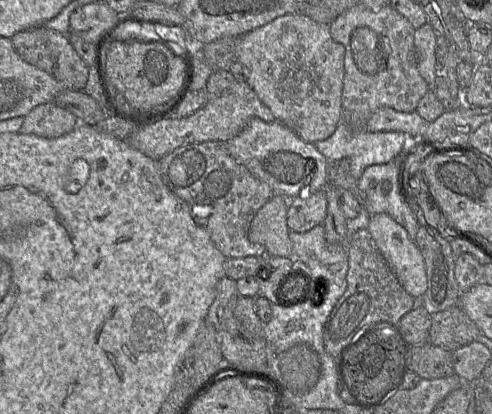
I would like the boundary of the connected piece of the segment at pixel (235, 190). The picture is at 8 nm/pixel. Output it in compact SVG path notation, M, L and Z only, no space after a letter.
M226 142L183 145L163 156L158 164L165 185L190 205L195 222L206 228L215 247L226 258L259 257L265 254L263 245L249 240L248 231L255 214L274 192L229 154Z

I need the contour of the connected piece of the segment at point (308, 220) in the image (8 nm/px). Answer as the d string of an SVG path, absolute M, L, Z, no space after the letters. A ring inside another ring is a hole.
M319 190L305 198L292 198L287 211L287 225L290 230L304 233L323 224L327 214L325 190Z

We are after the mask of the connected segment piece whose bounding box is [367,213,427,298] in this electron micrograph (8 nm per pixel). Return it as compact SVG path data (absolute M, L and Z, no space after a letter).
M387 213L372 215L367 230L404 290L414 298L423 295L427 290L425 262L407 231Z

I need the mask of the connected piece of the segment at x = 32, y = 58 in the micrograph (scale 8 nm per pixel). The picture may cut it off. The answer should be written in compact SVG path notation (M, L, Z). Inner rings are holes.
M44 25L20 31L10 38L18 55L27 63L45 71L66 89L82 91L86 85L89 67L87 67L71 45L68 35L49 29Z

